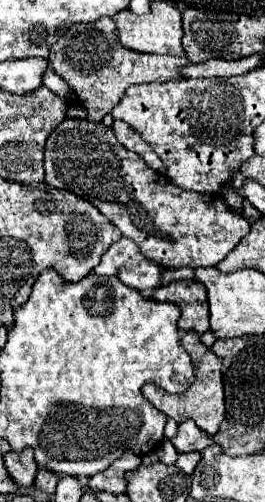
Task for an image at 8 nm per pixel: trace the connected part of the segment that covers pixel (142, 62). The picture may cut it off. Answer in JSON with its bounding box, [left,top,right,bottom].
[50,17,190,121]

